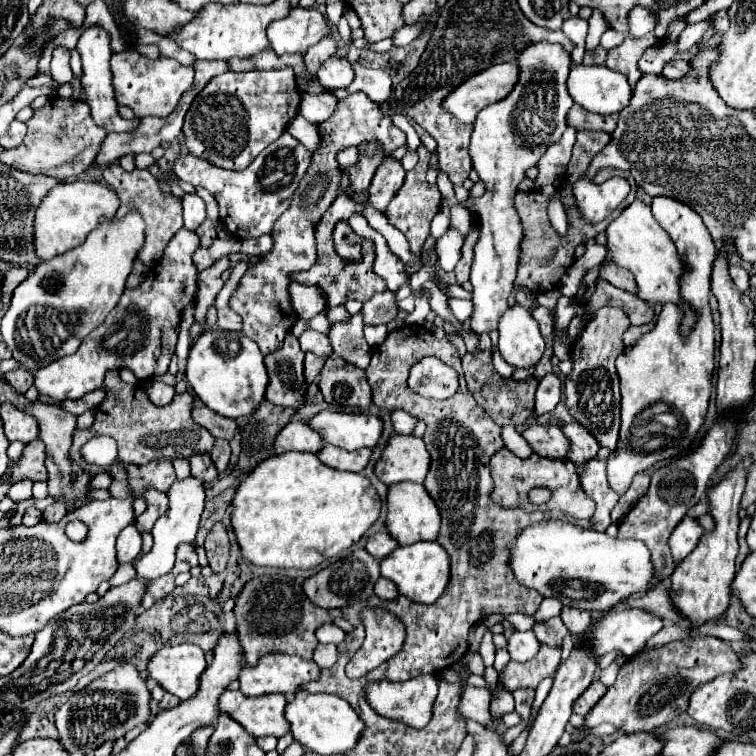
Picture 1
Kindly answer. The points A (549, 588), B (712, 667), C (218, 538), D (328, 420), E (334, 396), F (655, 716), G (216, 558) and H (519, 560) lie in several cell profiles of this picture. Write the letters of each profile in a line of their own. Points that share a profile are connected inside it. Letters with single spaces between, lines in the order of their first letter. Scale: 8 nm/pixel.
A H
B F
C G
D
E

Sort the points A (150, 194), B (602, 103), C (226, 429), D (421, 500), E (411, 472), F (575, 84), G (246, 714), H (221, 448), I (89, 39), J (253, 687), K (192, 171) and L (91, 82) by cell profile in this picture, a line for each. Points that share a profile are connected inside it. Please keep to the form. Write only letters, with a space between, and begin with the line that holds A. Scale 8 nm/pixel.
A
B F
C
D
E
G
H
I L
J
K

